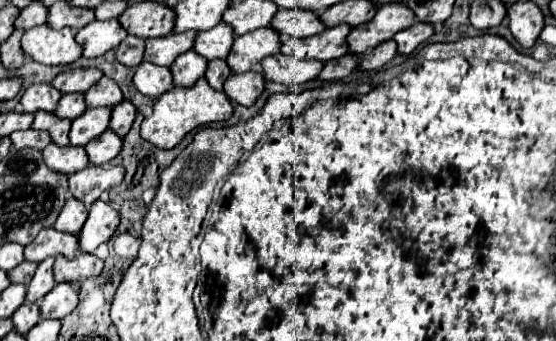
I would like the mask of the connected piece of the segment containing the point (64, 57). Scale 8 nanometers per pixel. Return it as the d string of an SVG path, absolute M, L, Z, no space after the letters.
M47 23L25 31L21 45L31 59L43 65L69 65L83 55L83 47L75 41L73 29L53 29Z

